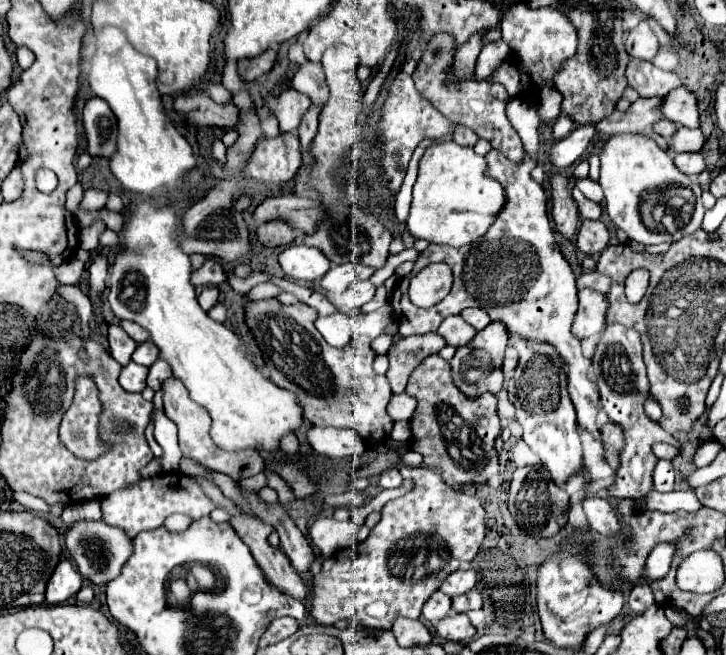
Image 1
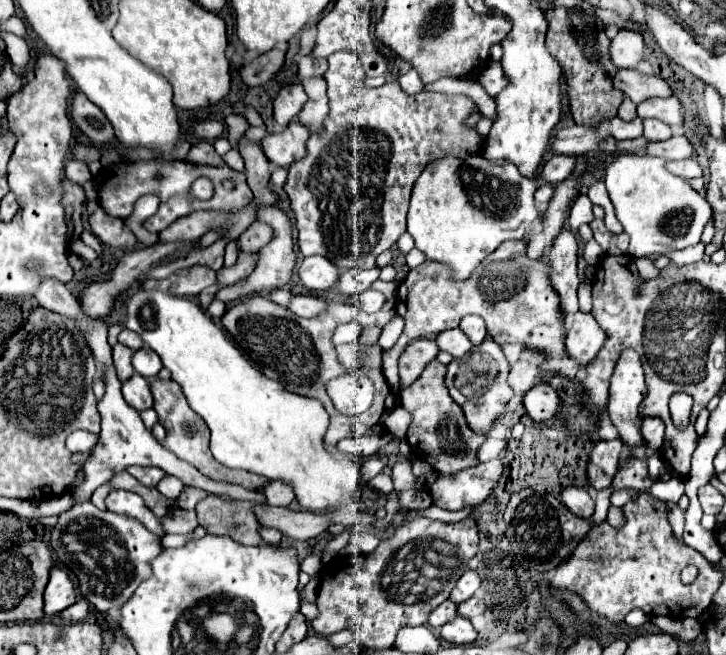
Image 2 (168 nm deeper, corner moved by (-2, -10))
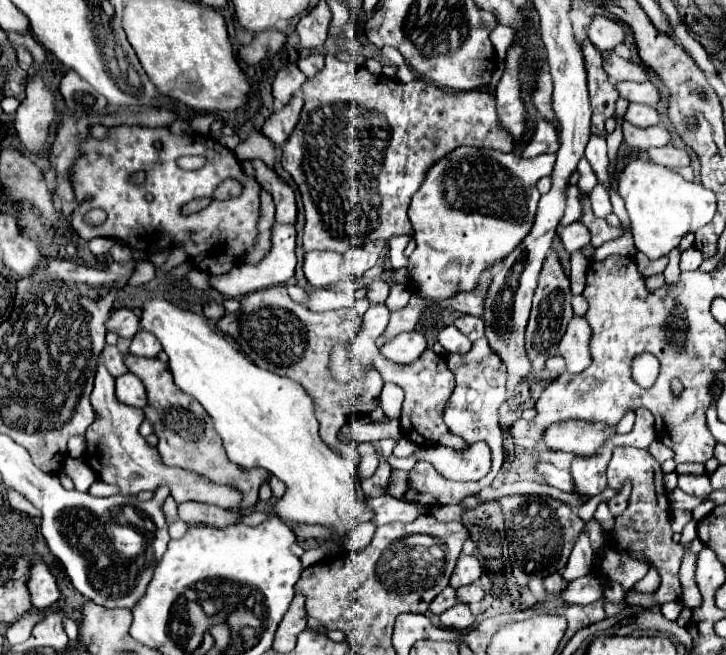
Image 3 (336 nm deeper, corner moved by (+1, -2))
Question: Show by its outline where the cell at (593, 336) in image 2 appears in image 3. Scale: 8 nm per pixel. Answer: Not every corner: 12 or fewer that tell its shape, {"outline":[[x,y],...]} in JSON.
{"outline":[[573,318],[559,342],[567,370],[583,372],[591,364],[585,318]]}

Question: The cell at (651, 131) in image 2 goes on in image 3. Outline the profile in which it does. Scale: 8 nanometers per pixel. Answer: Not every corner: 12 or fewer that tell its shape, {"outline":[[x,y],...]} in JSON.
{"outline":[[629,104],[625,120],[647,128],[659,124],[659,114],[647,104]]}

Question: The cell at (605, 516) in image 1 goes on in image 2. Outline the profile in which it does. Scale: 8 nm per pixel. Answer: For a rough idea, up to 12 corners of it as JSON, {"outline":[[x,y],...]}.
{"outline":[[576,486],[562,490],[570,512],[592,520],[594,500]]}

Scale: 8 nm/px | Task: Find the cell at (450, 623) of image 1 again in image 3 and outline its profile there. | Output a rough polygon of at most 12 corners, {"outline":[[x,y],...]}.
{"outline":[[457,602],[439,616],[449,630],[463,632],[475,622],[467,604]]}

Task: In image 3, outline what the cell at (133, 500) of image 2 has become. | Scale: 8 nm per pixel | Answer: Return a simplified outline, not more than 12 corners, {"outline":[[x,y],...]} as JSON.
{"outline":[[93,482],[91,496],[115,496],[119,490],[105,482]]}

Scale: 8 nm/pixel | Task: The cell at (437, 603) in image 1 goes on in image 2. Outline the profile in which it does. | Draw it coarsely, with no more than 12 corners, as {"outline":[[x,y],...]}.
{"outline":[[450,600],[430,614],[428,624],[440,628],[456,618],[456,604]]}

